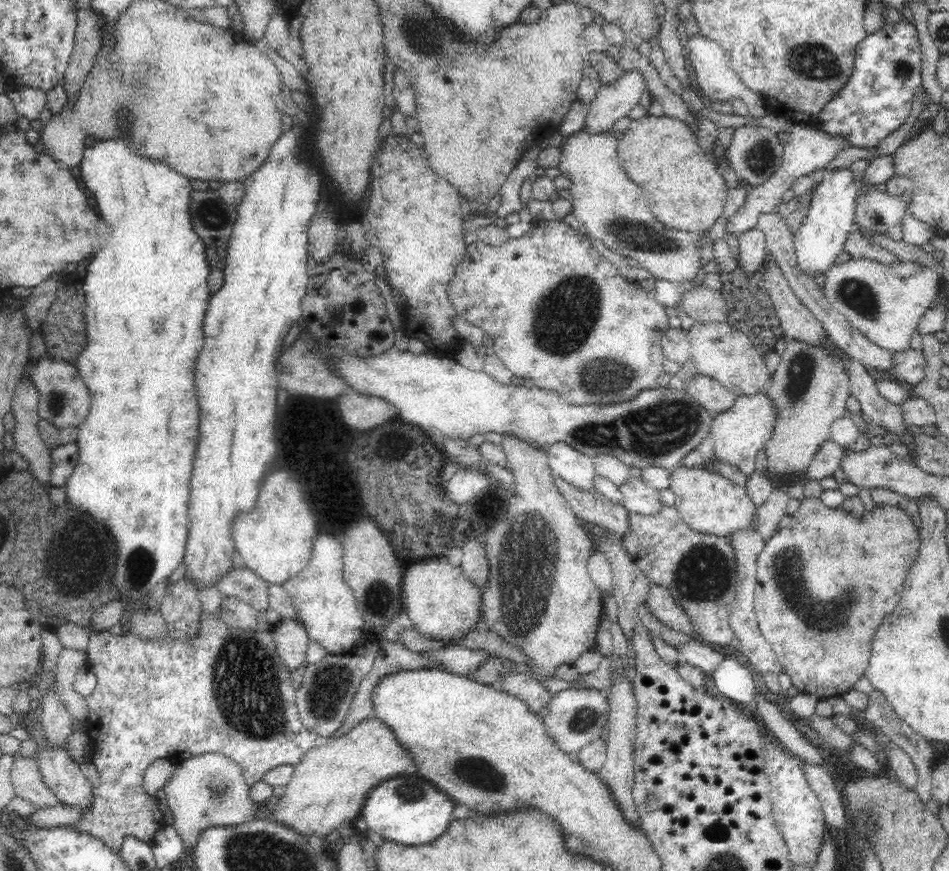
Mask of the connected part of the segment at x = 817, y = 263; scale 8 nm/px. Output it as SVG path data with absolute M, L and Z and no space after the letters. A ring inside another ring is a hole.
M849 168L834 169L824 176L813 190L807 217L793 235L797 267L808 276L824 274L834 265L836 256L844 250L847 237L855 229L855 204L860 184Z

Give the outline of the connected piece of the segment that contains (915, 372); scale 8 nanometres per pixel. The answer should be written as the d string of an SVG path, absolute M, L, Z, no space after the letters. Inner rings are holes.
M908 347L902 353L894 353L891 358L893 367L886 372L870 368L870 371L877 377L900 380L908 384L918 384L924 378L925 360L923 351L916 352Z

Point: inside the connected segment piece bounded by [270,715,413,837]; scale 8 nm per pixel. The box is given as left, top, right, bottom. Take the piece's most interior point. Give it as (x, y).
(328, 788)

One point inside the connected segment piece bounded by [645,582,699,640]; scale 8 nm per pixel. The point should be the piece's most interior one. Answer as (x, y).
(662, 604)

